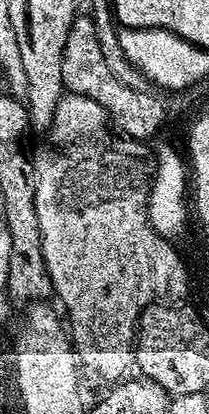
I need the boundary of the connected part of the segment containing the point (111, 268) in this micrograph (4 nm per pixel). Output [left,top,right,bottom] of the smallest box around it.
[33,93,187,384]

